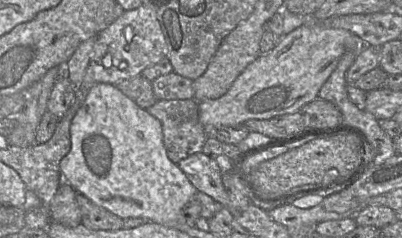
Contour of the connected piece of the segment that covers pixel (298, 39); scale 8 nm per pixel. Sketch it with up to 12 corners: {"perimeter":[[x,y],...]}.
{"perimeter":[[308,18],[223,96],[198,102],[213,129],[298,112],[344,52],[364,44]]}

